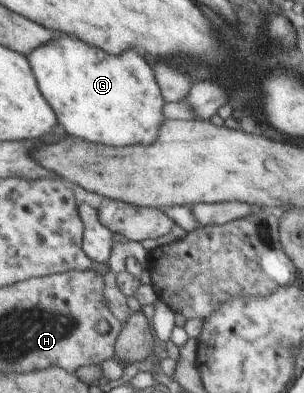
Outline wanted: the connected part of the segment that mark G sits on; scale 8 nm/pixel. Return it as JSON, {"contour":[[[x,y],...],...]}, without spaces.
{"contour":[[[59,34],[51,43],[26,55],[39,89],[58,113],[59,128],[71,137],[113,147],[149,145],[167,121],[162,115],[166,99],[153,69],[133,51],[107,55],[75,37]]]}

